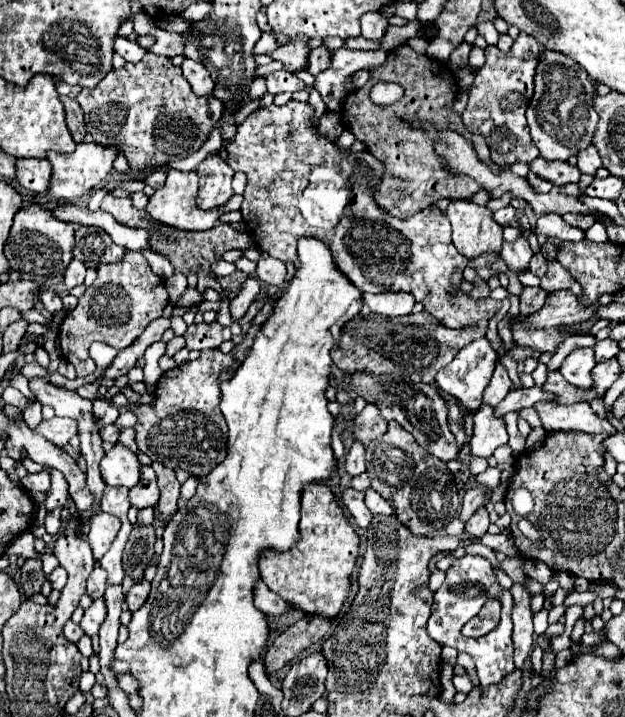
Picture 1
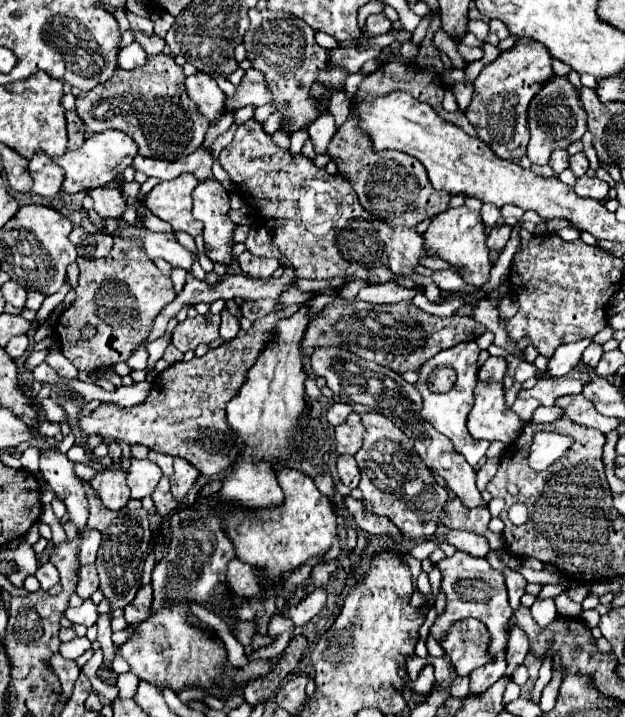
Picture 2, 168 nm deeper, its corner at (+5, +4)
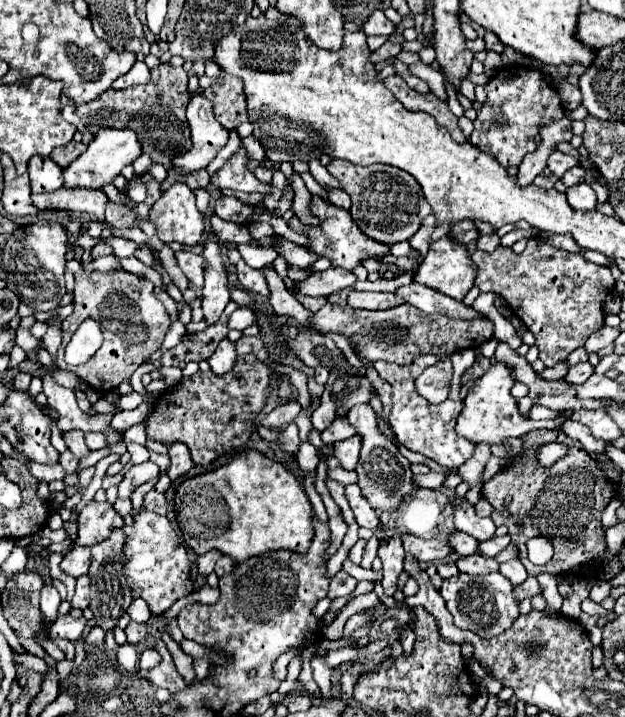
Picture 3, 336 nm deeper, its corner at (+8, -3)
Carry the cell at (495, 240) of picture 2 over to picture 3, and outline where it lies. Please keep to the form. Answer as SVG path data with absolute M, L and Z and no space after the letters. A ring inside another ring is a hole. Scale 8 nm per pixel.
M494 232L494 234L490 234L490 236L480 236L478 238L478 248L480 250L484 250L484 252L492 252L492 250L496 250L500 246L500 236Z

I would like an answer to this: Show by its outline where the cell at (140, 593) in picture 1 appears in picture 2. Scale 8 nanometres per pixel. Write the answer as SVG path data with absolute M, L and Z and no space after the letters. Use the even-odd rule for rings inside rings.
M145 585L139 589L137 597L129 607L125 607L125 619L127 623L141 623L151 615L151 601L153 601L153 591L151 585Z

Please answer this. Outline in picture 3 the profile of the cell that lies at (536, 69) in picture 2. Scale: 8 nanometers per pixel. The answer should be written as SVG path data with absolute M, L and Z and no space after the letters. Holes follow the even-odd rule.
M526 66L502 68L488 80L484 90L486 90L486 102L482 104L474 120L474 132L470 136L470 144L480 146L484 152L496 156L496 160L504 168L518 166L528 152L536 150L538 126L542 122L548 122L550 118L558 120L564 116L558 90L554 90L550 82L534 68Z

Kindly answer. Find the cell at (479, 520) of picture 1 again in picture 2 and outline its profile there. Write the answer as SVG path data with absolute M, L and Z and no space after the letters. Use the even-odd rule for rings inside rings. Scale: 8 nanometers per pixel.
M449 531L447 541L471 557L485 557L489 553L489 543L481 535L473 535L467 531Z

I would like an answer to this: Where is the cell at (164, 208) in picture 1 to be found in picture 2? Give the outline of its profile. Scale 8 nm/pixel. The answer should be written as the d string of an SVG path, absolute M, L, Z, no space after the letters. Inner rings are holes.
M183 173L177 179L161 181L153 191L147 195L149 211L171 223L173 231L185 231L193 237L201 233L201 221L195 221L191 215L193 209L193 189L197 179L191 173Z

